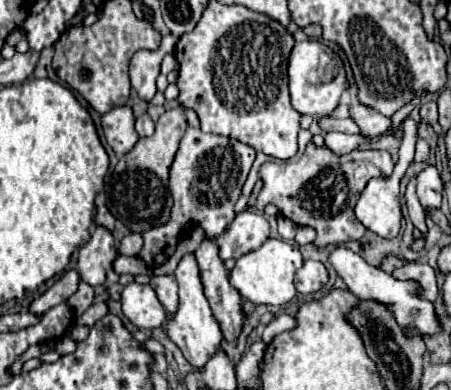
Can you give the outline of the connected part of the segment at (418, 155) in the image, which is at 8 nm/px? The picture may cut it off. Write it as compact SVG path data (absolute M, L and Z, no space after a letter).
M419 139L415 147L414 161L415 162L428 162L429 154L430 154L430 146L425 140Z

